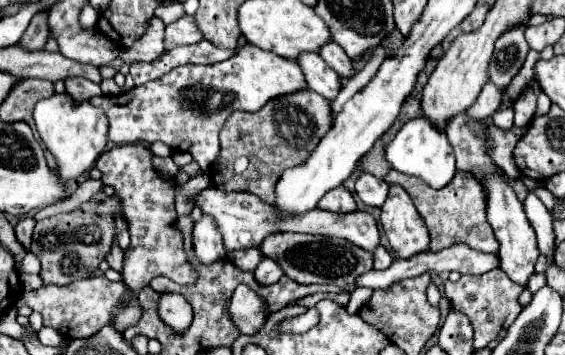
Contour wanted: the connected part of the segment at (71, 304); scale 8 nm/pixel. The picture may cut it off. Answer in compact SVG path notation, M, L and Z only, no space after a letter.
M92 275L88 279L70 283L66 287L44 285L38 291L23 292L20 295L20 305L28 305L32 311L42 313L44 325L54 327L58 333L62 333L64 339L86 339L98 333L114 315L116 315L116 325L120 331L138 323L142 309L138 307L136 299L132 299L128 307L120 307L120 297L124 293L126 293L126 287L122 281L112 283L104 275L96 275L96 277Z

